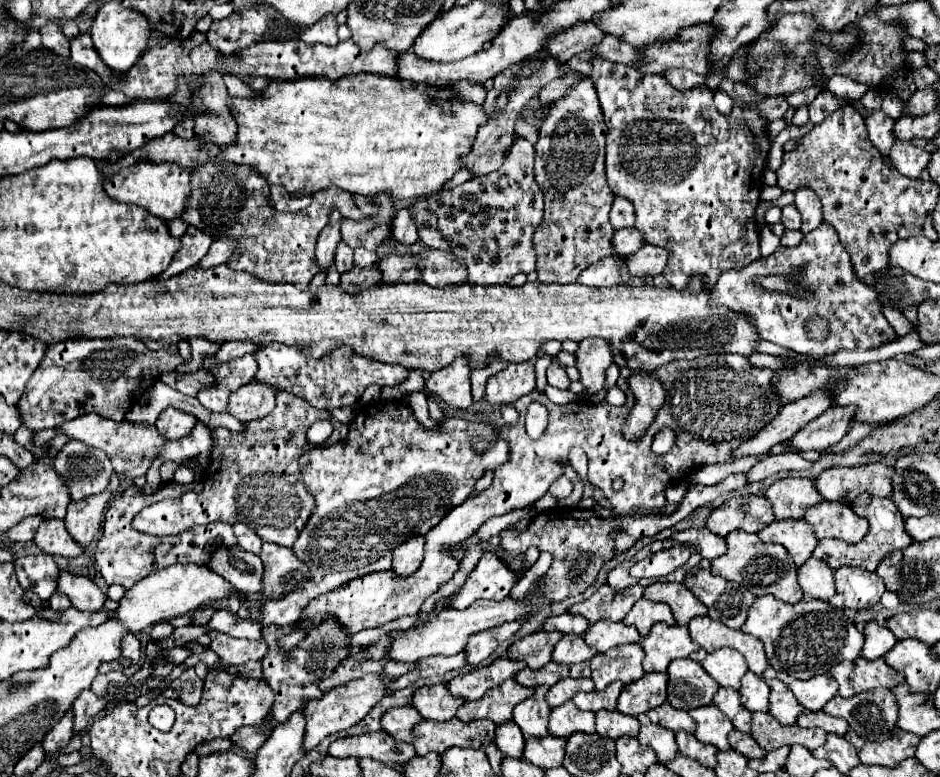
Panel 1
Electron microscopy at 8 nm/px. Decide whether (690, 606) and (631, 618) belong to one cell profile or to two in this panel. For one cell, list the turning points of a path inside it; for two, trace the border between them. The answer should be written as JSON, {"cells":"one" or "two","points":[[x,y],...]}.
{"cells":"two","points":[[643,598],[648,599],[648,601],[654,603],[667,603],[670,606],[672,613],[674,614],[674,619],[676,620],[677,624]]}

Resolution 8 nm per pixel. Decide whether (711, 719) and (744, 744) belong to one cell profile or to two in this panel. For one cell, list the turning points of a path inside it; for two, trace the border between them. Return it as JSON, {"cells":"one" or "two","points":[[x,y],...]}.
{"cells":"two","points":[[731,748],[728,741],[728,735],[731,734],[731,732],[735,728]]}

